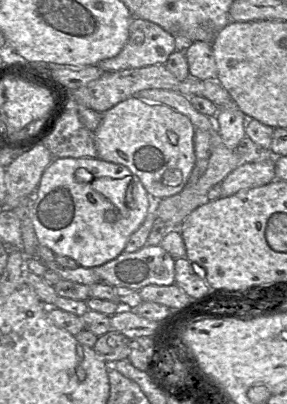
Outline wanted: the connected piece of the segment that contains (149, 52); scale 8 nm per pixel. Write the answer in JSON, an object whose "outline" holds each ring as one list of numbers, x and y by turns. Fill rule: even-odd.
{"outline":[[133,18,123,49,116,56,101,60,97,66,104,72,112,72,165,64,178,48,179,41,159,25]]}

